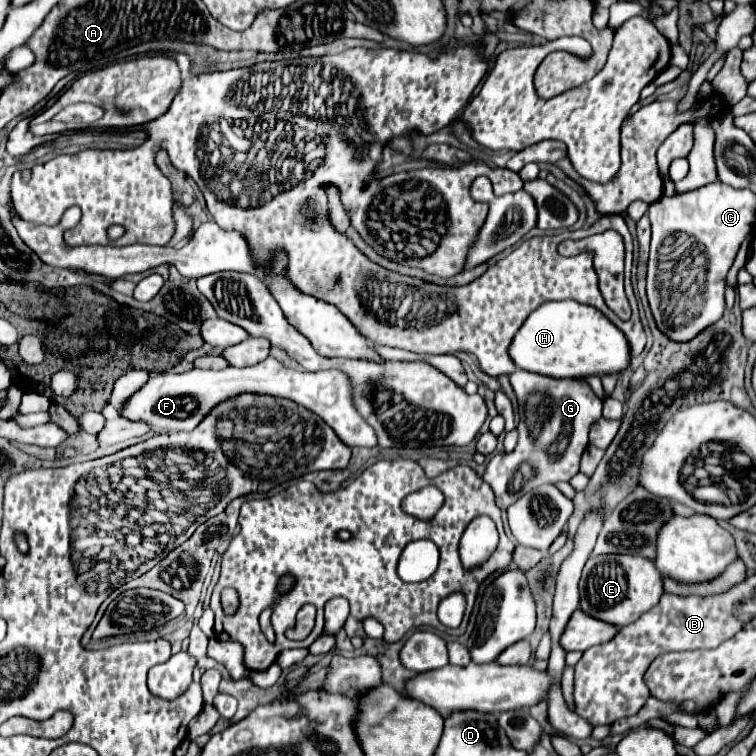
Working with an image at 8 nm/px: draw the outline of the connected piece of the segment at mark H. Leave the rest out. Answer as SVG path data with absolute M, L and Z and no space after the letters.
M548 301L532 311L516 333L510 353L520 369L556 379L618 375L632 359L626 335L596 307L578 301Z

